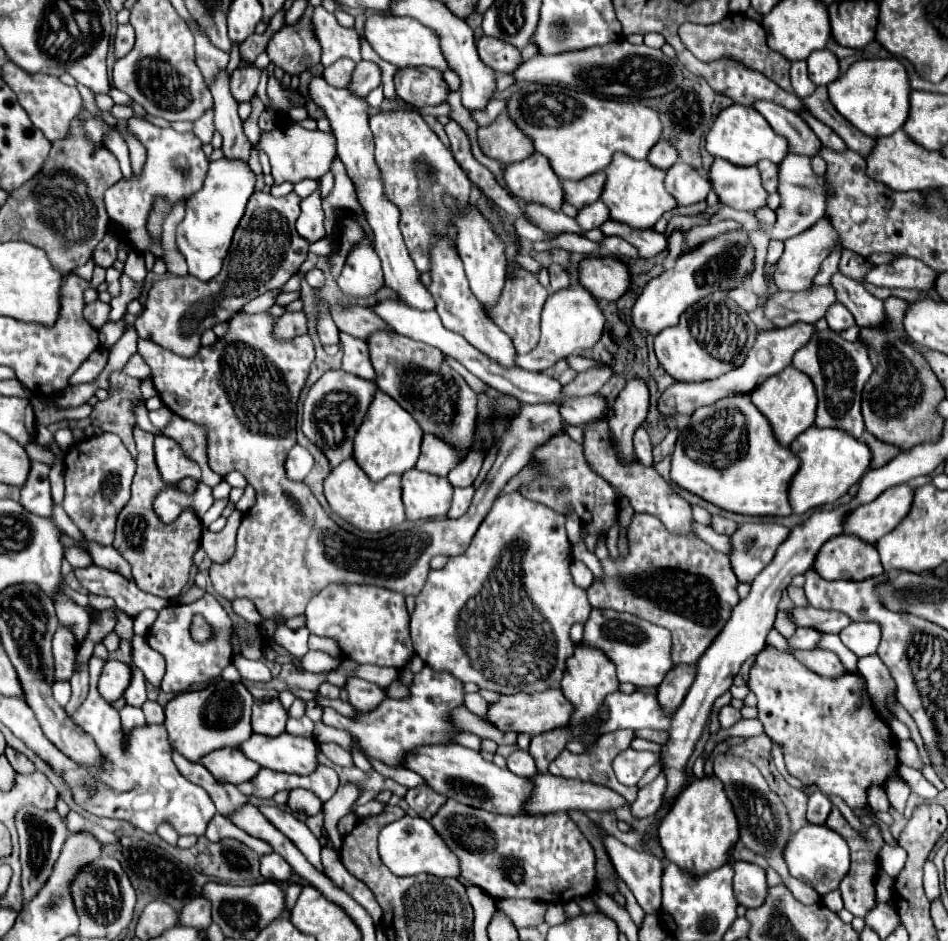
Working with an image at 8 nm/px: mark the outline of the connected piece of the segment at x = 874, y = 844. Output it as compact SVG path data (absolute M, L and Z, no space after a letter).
M837 807L831 809L829 817L827 817L827 823L825 823L829 829L833 829L835 833L839 833L849 849L851 849L851 869L847 871L847 875L843 877L841 885L839 885L839 891L841 891L841 897L843 897L843 903L845 903L845 909L851 911L855 917L865 917L867 911L871 911L875 907L875 871L877 871L877 855L879 855L879 849L883 845L883 837L879 833L879 827L869 827L863 835L859 835L847 821L845 817L839 813Z

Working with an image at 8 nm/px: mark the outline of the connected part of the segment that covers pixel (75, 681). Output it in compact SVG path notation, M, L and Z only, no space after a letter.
M81 665L75 669L75 673L71 677L71 687L73 687L73 695L65 707L67 713L73 713L87 697L87 691L89 691L89 667L87 665Z

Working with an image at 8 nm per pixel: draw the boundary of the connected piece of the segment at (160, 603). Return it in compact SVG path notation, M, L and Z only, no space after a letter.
M89 565L85 569L73 569L79 583L95 595L105 595L115 601L115 607L129 617L137 617L143 609L163 609L169 605L167 599L143 593L133 581L119 577L119 573L111 573L97 565Z

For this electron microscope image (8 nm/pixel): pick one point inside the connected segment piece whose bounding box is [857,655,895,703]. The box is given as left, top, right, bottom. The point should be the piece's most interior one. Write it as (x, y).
(879, 682)

